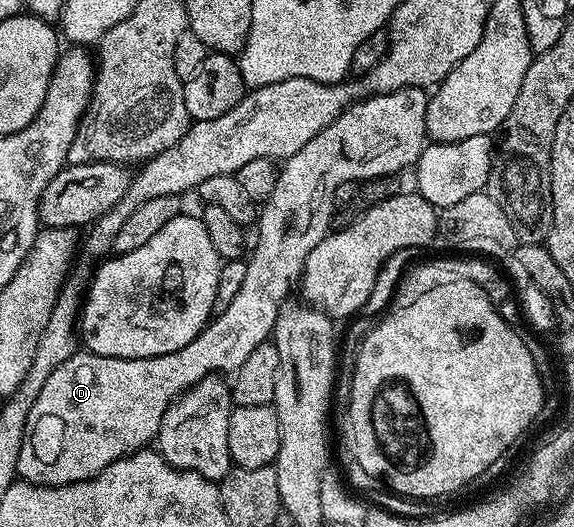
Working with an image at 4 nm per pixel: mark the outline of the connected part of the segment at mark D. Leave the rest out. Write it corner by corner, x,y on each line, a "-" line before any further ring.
419,86
386,94
371,94
354,102
338,118
331,120
331,124
327,124
327,128
323,128
315,140
307,140
307,144
303,144
295,156
284,159
275,180
275,189
260,207
255,222
257,247
254,250
252,247
248,255
247,276
239,287
239,296
235,296
225,310
208,322
199,336
191,340
191,344
183,344
179,352
167,352
163,356
150,358
116,358
78,352
71,356
71,360
59,364
59,368
47,376
47,384
43,384
43,392
35,396
35,404
31,404
23,448
19,448
18,475
37,486
66,486
91,480
115,460
146,449
156,439
167,408
180,394
210,375
224,375
224,370
236,372
243,360
247,360
247,356
259,348
259,344
270,341
275,320
283,303
290,297
289,289
292,286
294,289
295,280
300,279
307,256
311,256
311,248
315,248
315,244
319,244
319,240
330,233
337,189
344,182
356,183
358,180
400,175
404,166
412,167
424,152
427,145
425,125
428,103
429,94

